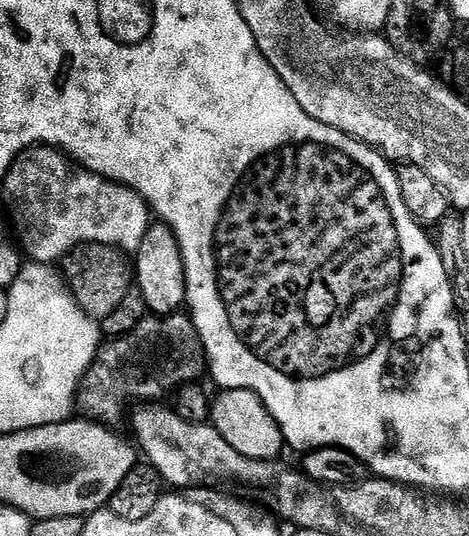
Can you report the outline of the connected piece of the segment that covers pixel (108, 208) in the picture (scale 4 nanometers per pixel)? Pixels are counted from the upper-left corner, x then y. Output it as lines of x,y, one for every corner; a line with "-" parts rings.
41,147
13,165
12,171
2,182
2,188
4,188
4,200
12,211
11,227
18,240
20,235
19,243
23,251
27,255
29,252
32,255
29,257
38,264
55,265
57,263
55,260
63,261
81,246
103,246
109,250
135,254
140,251
150,227
148,221
150,209
137,192
113,184
111,180
103,180
93,172
81,170
68,156
50,148

